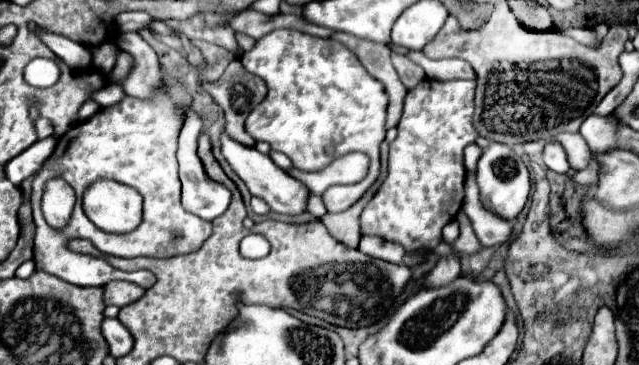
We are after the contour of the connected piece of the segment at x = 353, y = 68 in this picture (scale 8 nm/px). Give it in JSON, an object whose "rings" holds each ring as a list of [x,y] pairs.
{"rings":[[[273,30],[257,40],[249,52],[243,52],[239,60],[247,72],[263,78],[269,88],[267,98],[255,106],[245,120],[245,130],[255,140],[263,140],[271,150],[287,154],[293,166],[305,172],[321,170],[349,152],[363,152],[369,156],[369,174],[361,182],[351,186],[329,186],[321,194],[327,212],[343,212],[355,204],[379,176],[379,144],[385,140],[385,94],[373,94],[373,78],[359,58],[333,38],[317,38],[297,30]]]}

